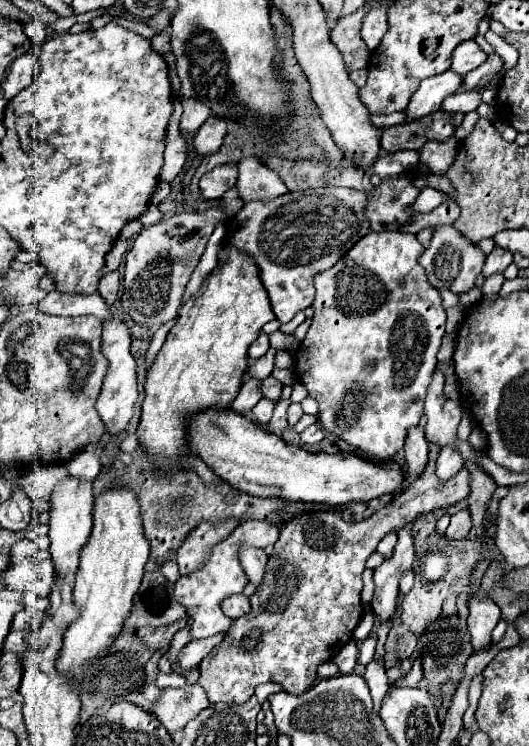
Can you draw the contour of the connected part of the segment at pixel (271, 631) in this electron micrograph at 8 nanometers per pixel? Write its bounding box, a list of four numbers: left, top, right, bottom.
[199,443,469,703]

